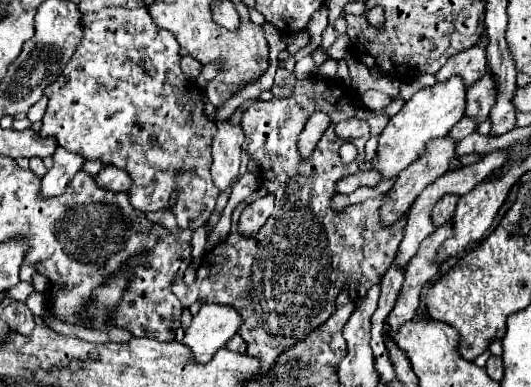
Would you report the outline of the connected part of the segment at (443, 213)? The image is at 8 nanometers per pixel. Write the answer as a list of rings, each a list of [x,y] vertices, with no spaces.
[[[446,196],[442,198],[434,210],[432,210],[432,222],[434,226],[442,226],[444,222],[450,222],[452,216],[454,216],[454,210],[456,210],[456,204],[458,204],[458,196]]]

